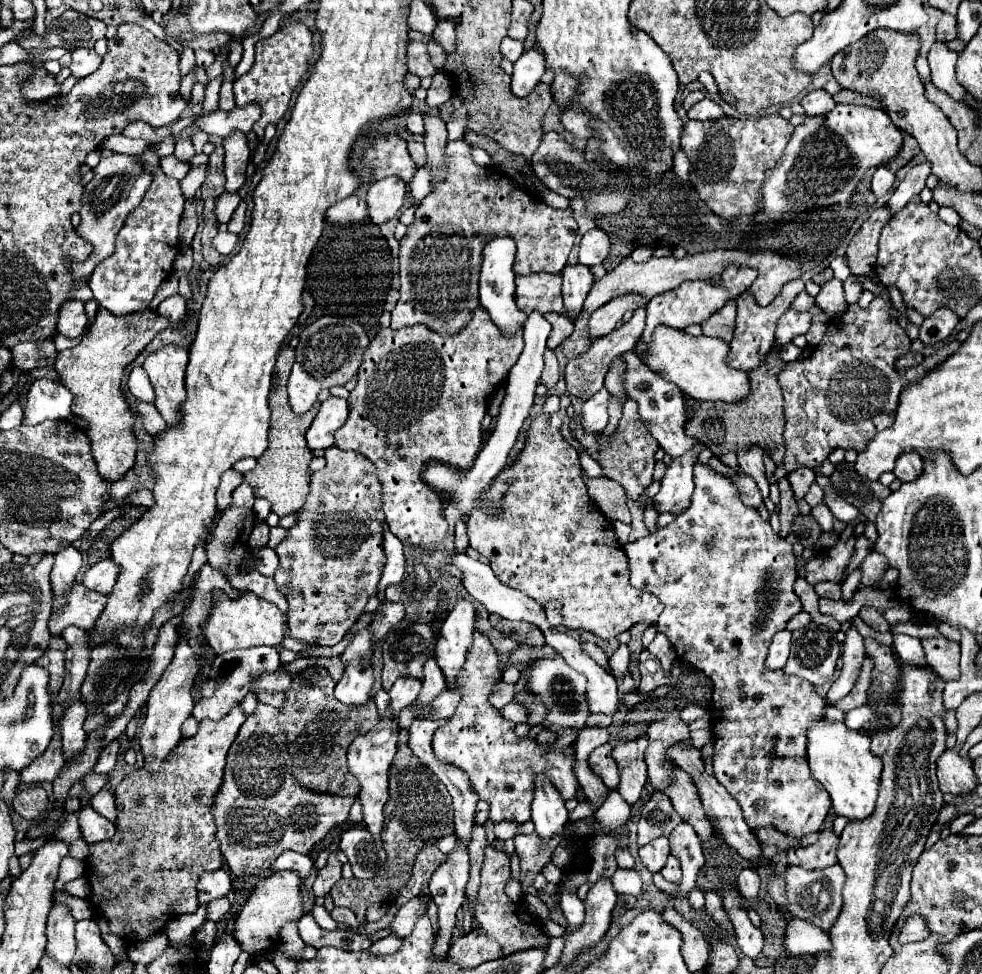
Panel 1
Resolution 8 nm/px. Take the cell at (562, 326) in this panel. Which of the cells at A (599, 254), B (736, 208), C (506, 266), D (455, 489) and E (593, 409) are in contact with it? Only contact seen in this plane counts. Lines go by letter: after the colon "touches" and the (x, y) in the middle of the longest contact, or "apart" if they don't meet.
A: apart
B: apart
C: apart
D: touches (550, 329)
E: apart

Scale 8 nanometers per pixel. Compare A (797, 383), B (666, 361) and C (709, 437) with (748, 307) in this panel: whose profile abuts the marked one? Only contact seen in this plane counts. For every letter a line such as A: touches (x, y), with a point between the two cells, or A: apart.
A: apart
B: touches (733, 366)
C: touches (765, 356)

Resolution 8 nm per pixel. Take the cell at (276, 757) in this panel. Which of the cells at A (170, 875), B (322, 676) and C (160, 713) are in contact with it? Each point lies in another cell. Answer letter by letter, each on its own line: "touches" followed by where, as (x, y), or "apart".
A: touches (218, 792)
B: touches (291, 764)
C: apart

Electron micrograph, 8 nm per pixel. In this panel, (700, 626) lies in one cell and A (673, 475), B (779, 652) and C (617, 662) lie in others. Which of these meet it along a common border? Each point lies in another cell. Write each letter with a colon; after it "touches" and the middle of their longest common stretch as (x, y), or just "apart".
A: touches (692, 491)
B: touches (767, 653)
C: apart

